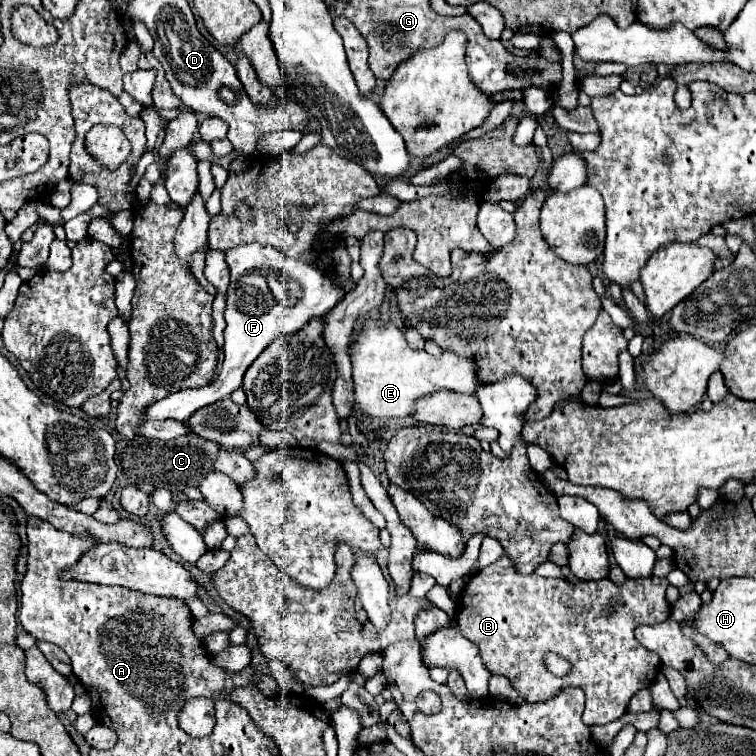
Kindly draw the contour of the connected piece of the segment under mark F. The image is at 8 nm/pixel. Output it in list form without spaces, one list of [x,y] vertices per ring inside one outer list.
[[[249,243],[237,245],[225,251],[225,261],[231,271],[231,285],[227,291],[227,309],[225,309],[225,361],[217,379],[199,389],[185,389],[173,393],[147,409],[147,419],[179,419],[185,421],[197,409],[217,403],[231,395],[231,391],[243,385],[243,375],[247,367],[261,355],[261,351],[281,335],[295,333],[303,329],[313,317],[329,313],[337,301],[343,299],[345,291],[335,287],[329,277],[325,277],[315,267],[285,257],[277,247]]]

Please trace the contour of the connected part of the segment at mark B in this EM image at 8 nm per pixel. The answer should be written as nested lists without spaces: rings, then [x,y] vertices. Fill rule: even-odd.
[[[503,553],[501,559],[469,577],[465,589],[457,597],[455,621],[461,633],[479,647],[479,655],[485,667],[491,673],[505,675],[529,703],[551,699],[567,687],[579,687],[587,697],[583,721],[589,723],[589,727],[607,725],[627,711],[629,699],[639,689],[643,689],[643,681],[647,687],[655,679],[661,661],[657,659],[657,653],[637,643],[637,639],[633,637],[633,629],[639,623],[659,623],[671,615],[671,605],[665,599],[667,585],[667,579],[659,577],[627,579],[623,585],[613,585],[613,581],[609,579],[569,583],[565,579],[539,577],[537,573],[521,575],[517,567],[513,567],[509,555]],[[547,649],[557,651],[571,661],[573,669],[569,675],[565,675],[563,679],[549,679],[549,671],[543,665],[543,651]]]

